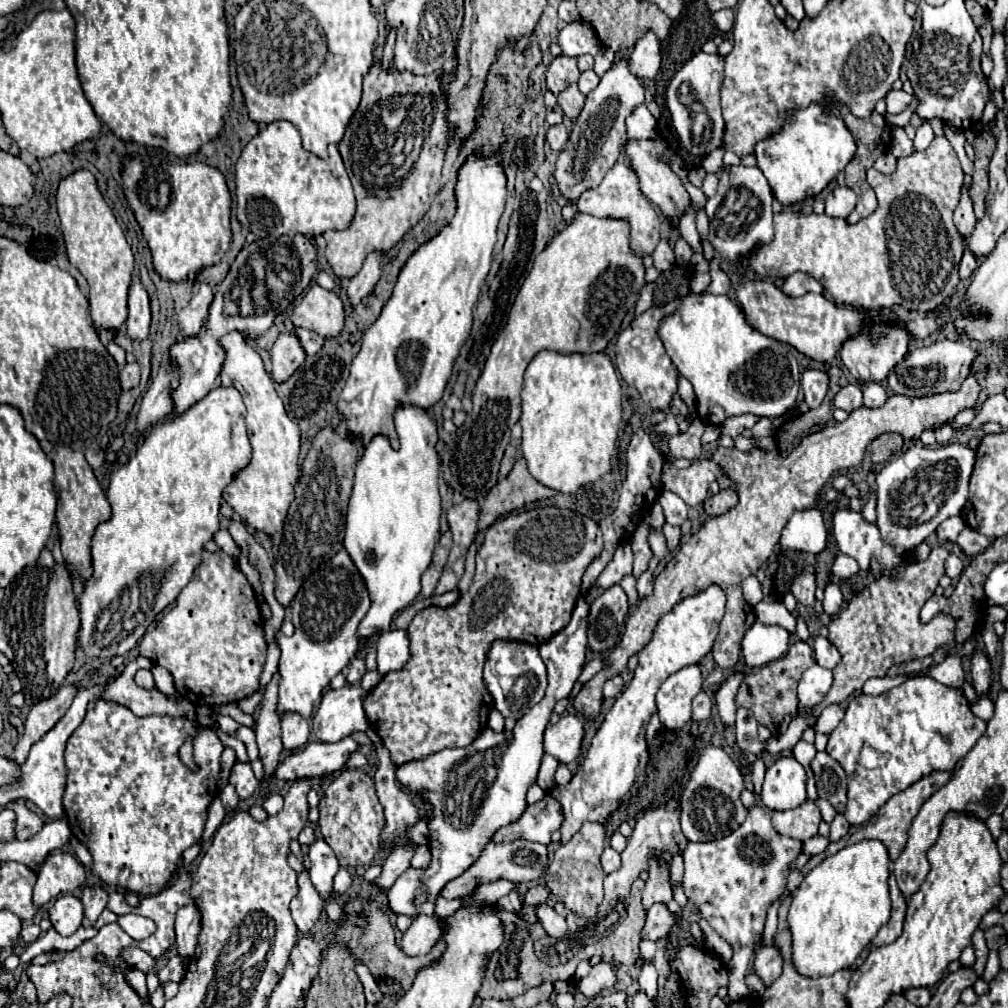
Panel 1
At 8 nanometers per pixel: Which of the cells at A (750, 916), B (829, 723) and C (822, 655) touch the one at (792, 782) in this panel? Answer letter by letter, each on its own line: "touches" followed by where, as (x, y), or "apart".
A: touches (766, 806)
B: apart
C: apart

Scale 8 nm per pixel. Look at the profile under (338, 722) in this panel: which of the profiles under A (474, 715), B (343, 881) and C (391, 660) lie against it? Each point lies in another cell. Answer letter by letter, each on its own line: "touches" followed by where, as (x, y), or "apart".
A: touches (365, 711)
B: apart
C: apart

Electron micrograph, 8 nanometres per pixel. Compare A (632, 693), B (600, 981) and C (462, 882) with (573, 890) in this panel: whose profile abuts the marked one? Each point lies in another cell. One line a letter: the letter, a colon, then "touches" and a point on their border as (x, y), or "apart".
A: touches (579, 829)
B: apart
C: touches (546, 868)

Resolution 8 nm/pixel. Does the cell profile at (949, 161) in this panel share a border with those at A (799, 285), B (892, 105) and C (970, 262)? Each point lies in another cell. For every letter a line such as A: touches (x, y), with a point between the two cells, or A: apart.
A: touches (807, 274)
B: apart
C: touches (959, 263)

